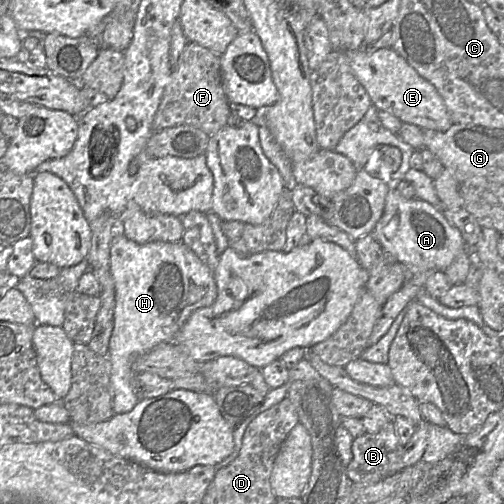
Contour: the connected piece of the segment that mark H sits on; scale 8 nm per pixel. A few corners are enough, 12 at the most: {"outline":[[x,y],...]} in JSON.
{"outline":[[180,242],[110,246],[114,414],[133,362],[211,306],[211,271]]}

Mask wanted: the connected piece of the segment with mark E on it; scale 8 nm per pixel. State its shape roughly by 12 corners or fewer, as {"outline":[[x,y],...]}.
{"outline":[[392,48],[345,53],[378,110],[423,130],[453,125],[435,86]]}

